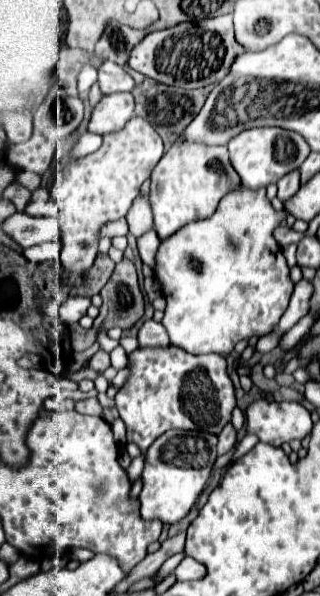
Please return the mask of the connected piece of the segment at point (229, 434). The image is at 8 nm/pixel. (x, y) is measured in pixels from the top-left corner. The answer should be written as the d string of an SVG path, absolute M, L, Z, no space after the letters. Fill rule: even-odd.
M227 424L227 426L221 430L221 434L219 434L219 446L217 446L219 454L227 454L227 452L235 446L235 442L237 442L237 434L235 434L233 426Z

